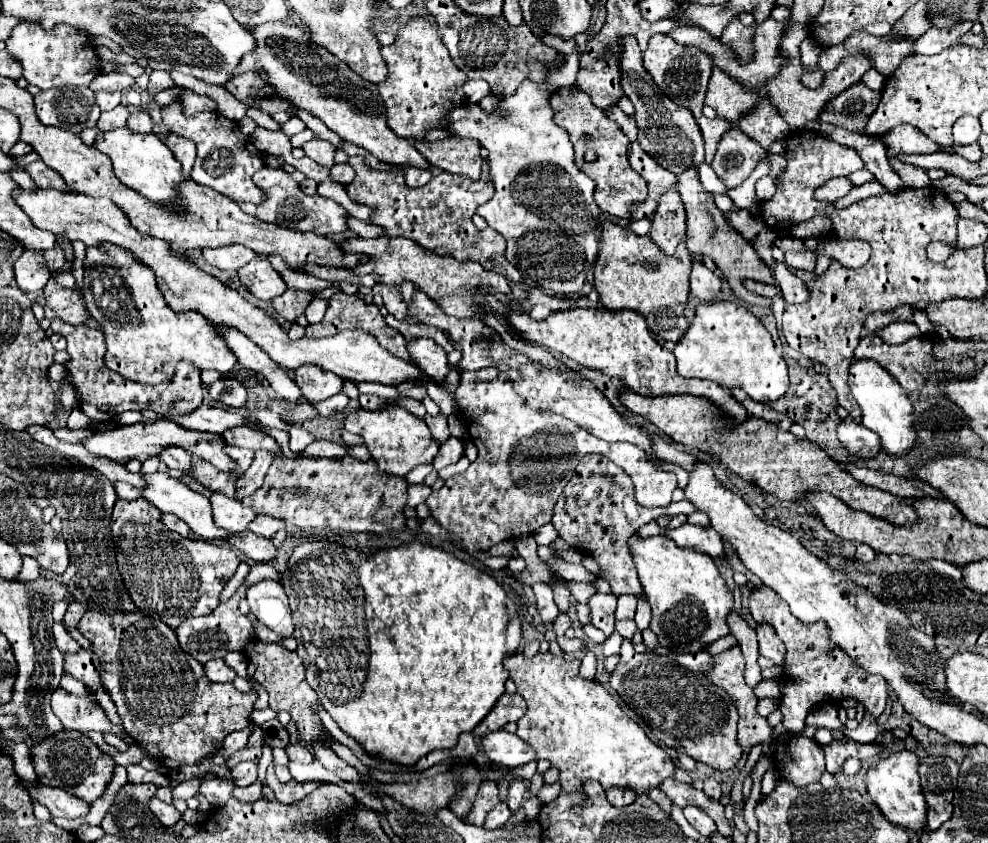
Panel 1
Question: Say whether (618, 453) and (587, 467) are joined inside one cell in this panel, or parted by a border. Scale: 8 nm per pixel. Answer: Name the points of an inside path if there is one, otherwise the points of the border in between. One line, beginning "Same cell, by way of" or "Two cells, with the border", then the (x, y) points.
Two cells, with the border (566, 485), (571, 480), (578, 462), (584, 456), (591, 453), (605, 456), (614, 464), (620, 466), (620, 468), (623, 468), (631, 478)

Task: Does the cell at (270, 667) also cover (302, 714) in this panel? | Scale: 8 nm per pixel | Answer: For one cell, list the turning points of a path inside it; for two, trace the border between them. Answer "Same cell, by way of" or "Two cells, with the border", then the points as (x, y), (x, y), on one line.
Same cell, by way of (267, 673), (284, 684)

